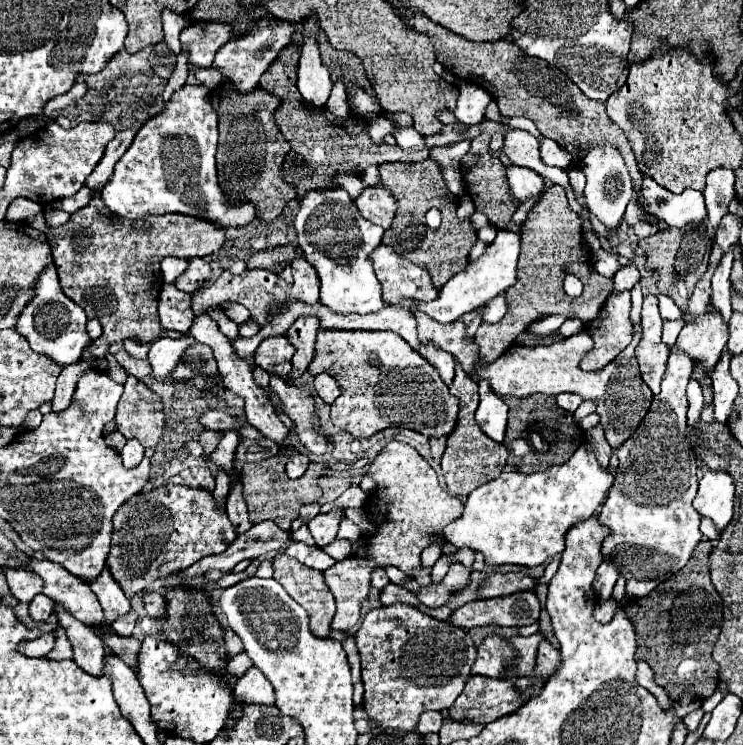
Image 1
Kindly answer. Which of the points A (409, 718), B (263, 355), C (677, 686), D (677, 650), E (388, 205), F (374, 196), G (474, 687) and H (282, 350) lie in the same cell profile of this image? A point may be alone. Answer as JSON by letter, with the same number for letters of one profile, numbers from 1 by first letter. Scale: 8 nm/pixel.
{"A":1,"B":2,"C":3,"D":3,"E":4,"F":4,"G":5,"H":2}

